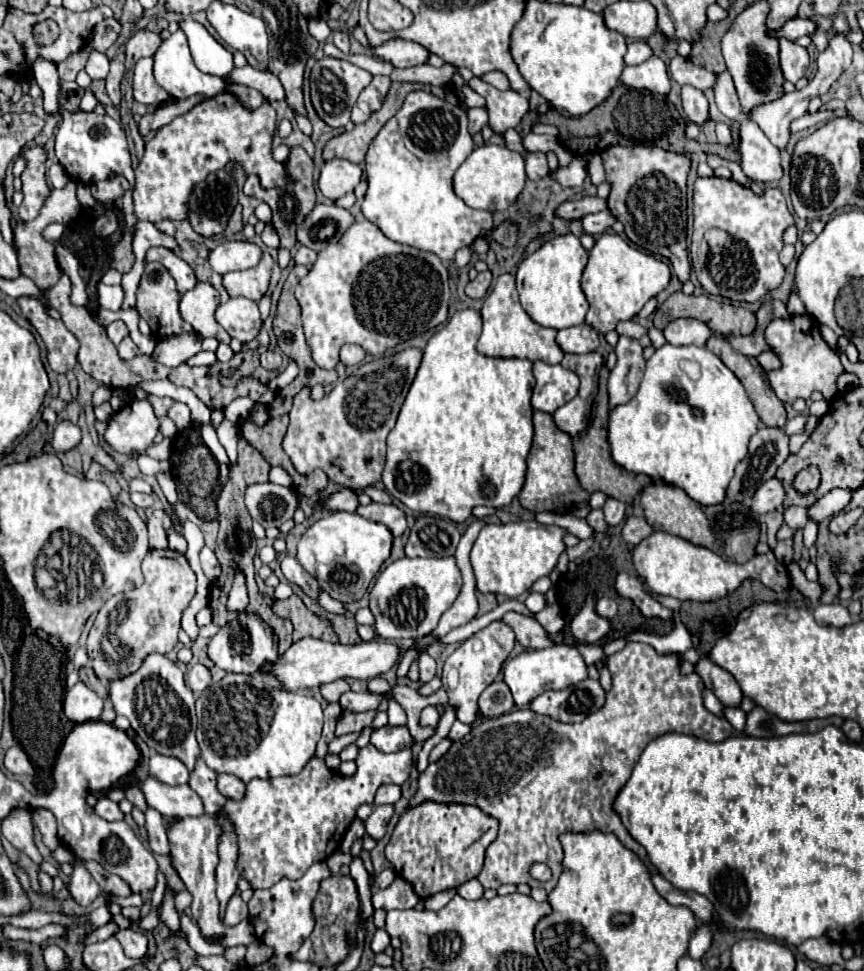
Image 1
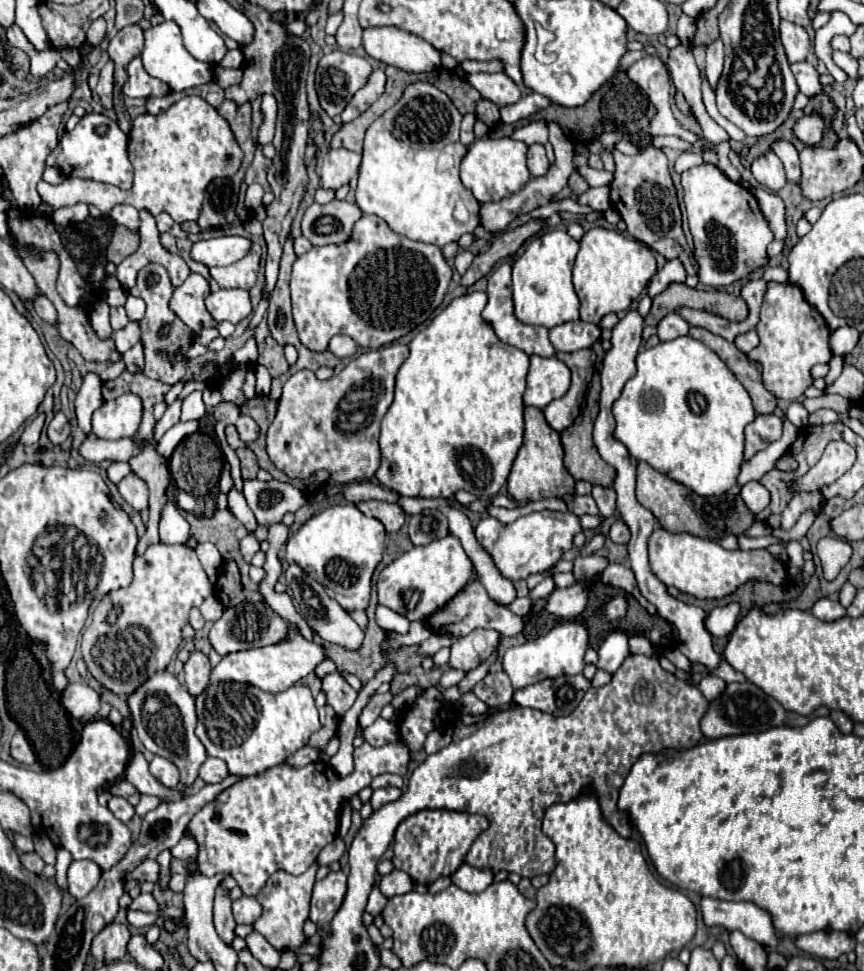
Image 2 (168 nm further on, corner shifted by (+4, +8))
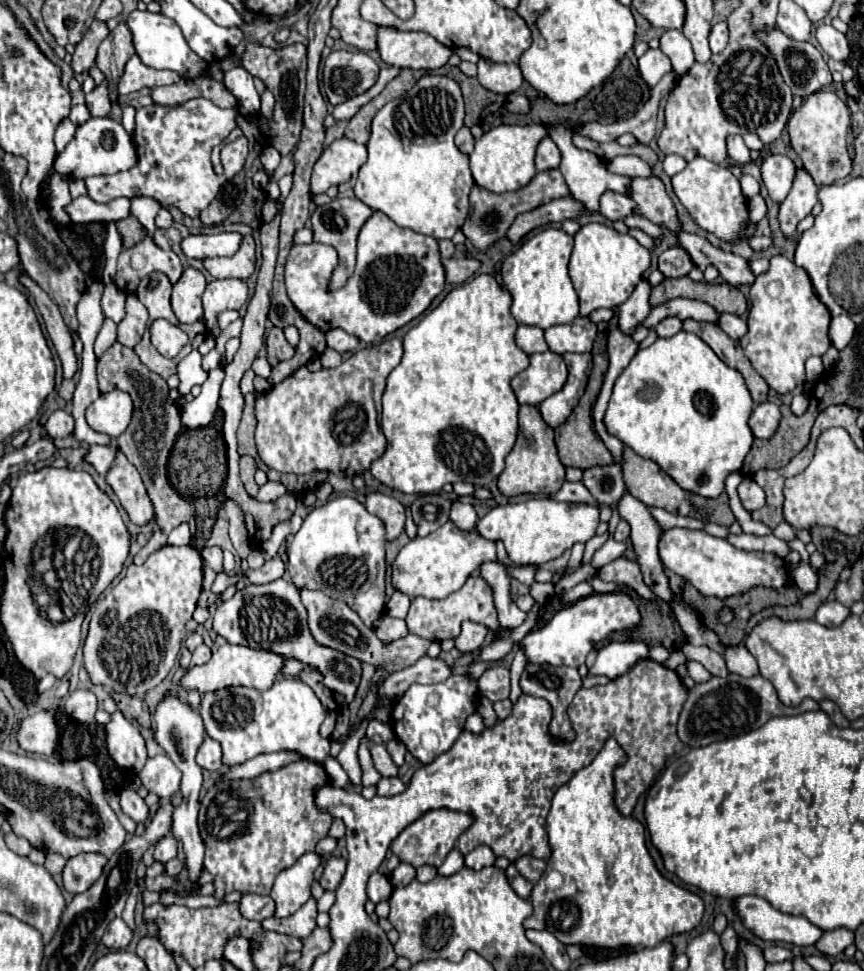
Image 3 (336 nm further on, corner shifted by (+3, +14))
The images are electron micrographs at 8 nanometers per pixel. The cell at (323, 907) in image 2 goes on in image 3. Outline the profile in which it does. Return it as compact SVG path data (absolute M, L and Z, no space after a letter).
M331 856L319 884L323 886L323 890L337 890L343 874L345 874L345 860Z

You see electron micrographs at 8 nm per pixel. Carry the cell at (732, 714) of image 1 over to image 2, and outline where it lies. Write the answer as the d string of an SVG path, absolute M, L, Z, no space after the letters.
M716 674L704 676L704 678L700 680L700 684L698 684L698 688L700 688L700 692L706 696L706 700L716 698L716 694L720 694L720 690L724 690L724 686L726 686L726 682L724 682L722 678L718 678Z

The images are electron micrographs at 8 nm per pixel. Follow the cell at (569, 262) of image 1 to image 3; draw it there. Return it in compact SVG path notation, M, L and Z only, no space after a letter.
M545 228L533 238L525 240L501 264L501 276L509 290L513 304L511 314L517 324L539 326L547 330L555 324L569 324L579 316L579 298L569 278L569 256L573 250L573 236L561 228Z

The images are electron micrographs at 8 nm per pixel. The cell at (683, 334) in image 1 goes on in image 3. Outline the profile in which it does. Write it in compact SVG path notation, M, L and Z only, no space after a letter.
M665 318L665 320L661 320L657 326L655 326L655 332L657 332L657 336L659 338L671 338L671 336L675 336L679 330L681 330L681 326L683 326L683 322L679 320L679 318Z

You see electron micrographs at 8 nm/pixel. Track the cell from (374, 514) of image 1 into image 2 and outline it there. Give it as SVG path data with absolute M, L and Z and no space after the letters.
M366 500L356 506L366 516L380 520L384 524L386 532L398 532L406 522L406 512L398 504L388 504L388 502L380 502L380 500Z

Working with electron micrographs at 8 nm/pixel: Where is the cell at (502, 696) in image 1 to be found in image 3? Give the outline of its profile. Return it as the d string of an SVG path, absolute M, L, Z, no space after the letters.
M505 666L487 668L483 676L479 678L479 692L491 702L507 700L509 698L509 668Z

